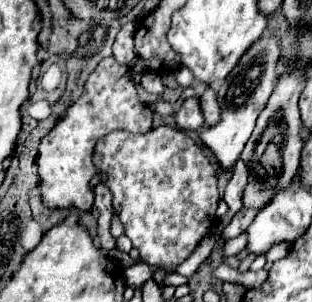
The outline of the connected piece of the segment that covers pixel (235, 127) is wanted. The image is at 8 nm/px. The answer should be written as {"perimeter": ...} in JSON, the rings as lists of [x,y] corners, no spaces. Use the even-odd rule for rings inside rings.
{"perimeter":[[[274,34],[260,36],[250,46],[250,50],[244,52],[242,60],[234,66],[234,70],[230,72],[230,76],[226,76],[226,80],[222,82],[222,86],[218,90],[218,104],[222,108],[222,118],[216,126],[200,132],[200,138],[216,154],[218,162],[224,168],[234,166],[234,162],[238,160],[244,144],[248,142],[248,138],[254,130],[256,118],[266,108],[266,102],[268,102],[268,98],[276,86],[278,74],[280,74],[278,72],[278,52],[280,52],[280,44]]]}

